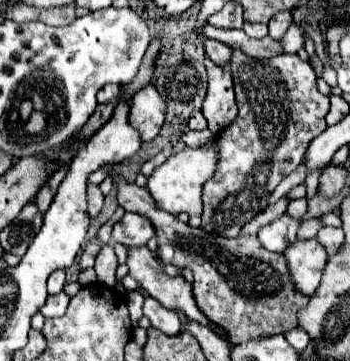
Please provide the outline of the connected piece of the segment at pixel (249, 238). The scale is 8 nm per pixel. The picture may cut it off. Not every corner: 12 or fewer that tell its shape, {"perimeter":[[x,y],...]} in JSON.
{"perimeter":[[120,181],[118,203],[152,221],[164,265],[230,343],[298,327],[282,253],[254,235],[206,233]]}

